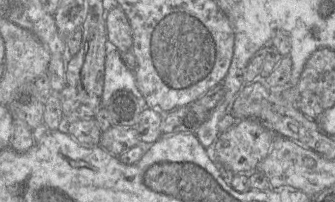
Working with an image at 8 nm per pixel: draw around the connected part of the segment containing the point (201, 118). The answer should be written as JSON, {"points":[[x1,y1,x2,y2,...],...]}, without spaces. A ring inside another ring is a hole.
{"points":[[196,102,169,111,163,115,161,136,195,133,209,118,211,111]]}

